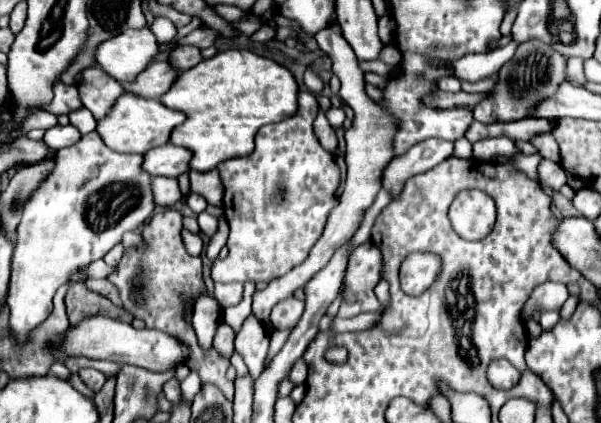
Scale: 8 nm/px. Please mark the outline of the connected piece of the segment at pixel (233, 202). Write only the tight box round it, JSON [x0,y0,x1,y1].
[211,91,341,283]

